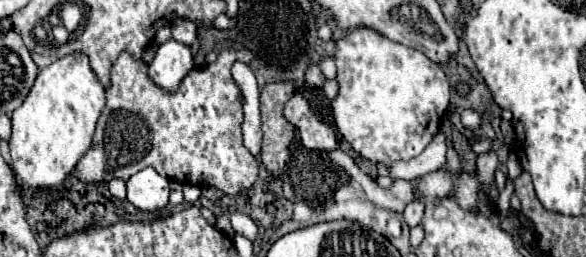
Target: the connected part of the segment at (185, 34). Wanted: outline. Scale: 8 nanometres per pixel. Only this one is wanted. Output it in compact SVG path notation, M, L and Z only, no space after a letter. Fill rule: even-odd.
M178 18L174 24L172 24L172 36L178 40L178 42L184 42L184 44L192 44L196 40L196 26L190 22L190 20L184 20L184 18Z

